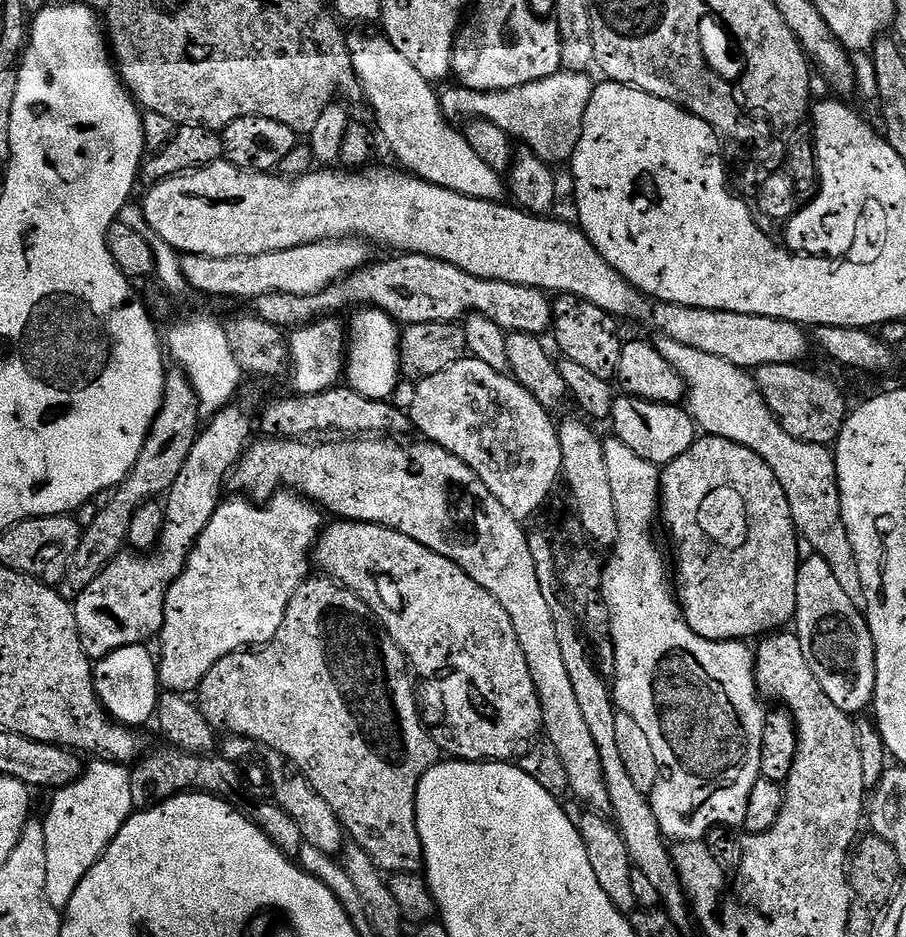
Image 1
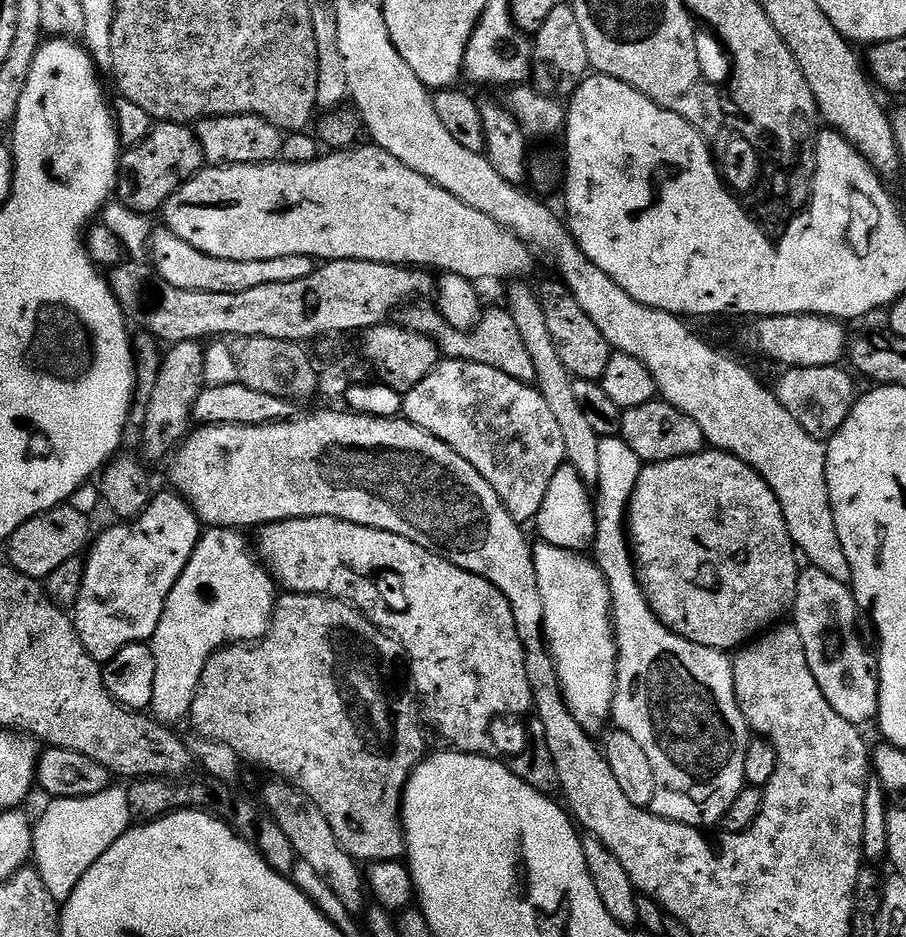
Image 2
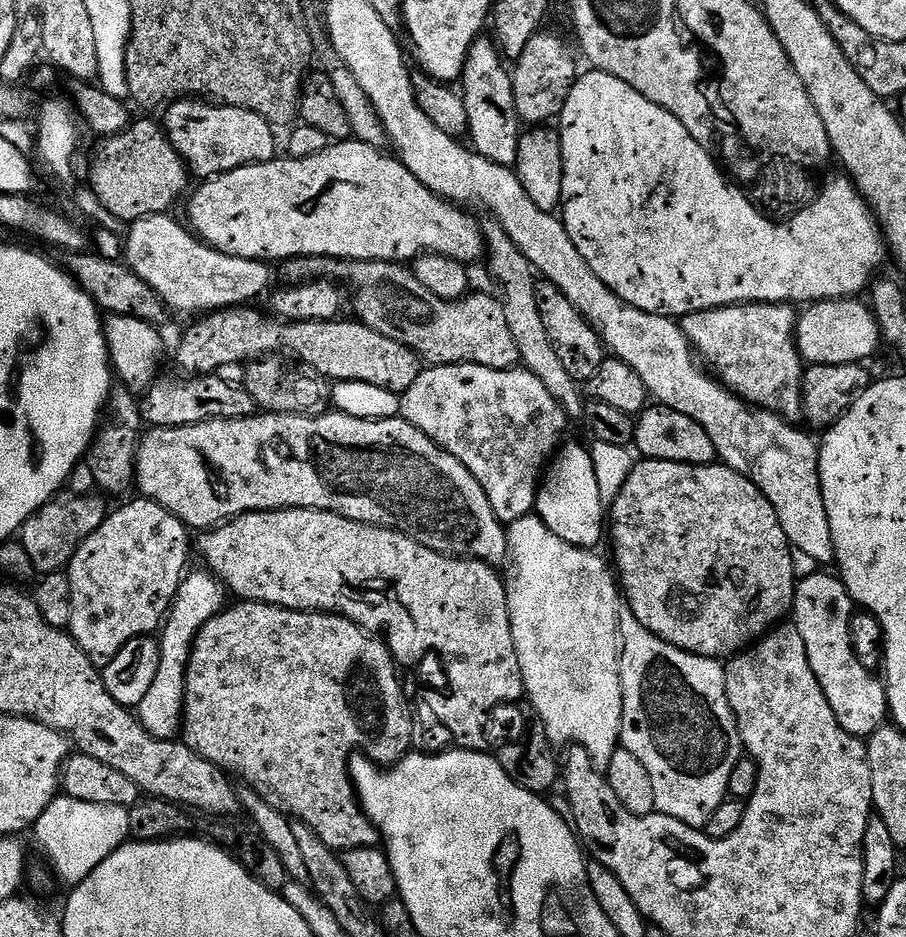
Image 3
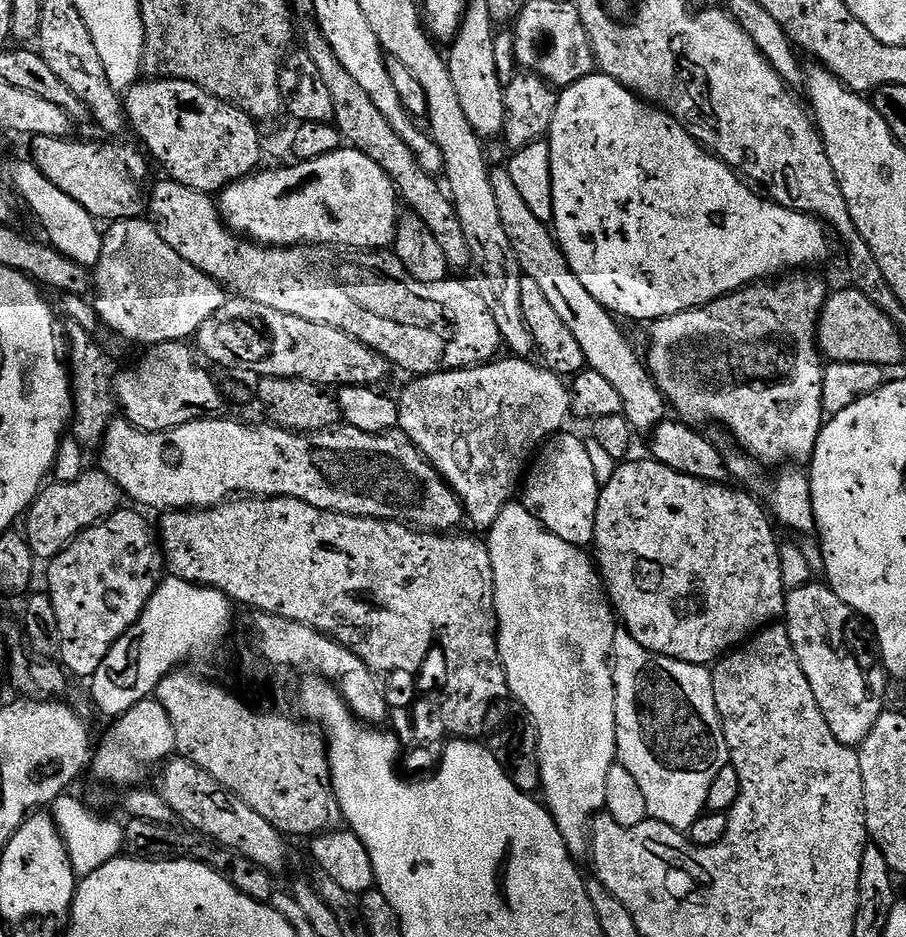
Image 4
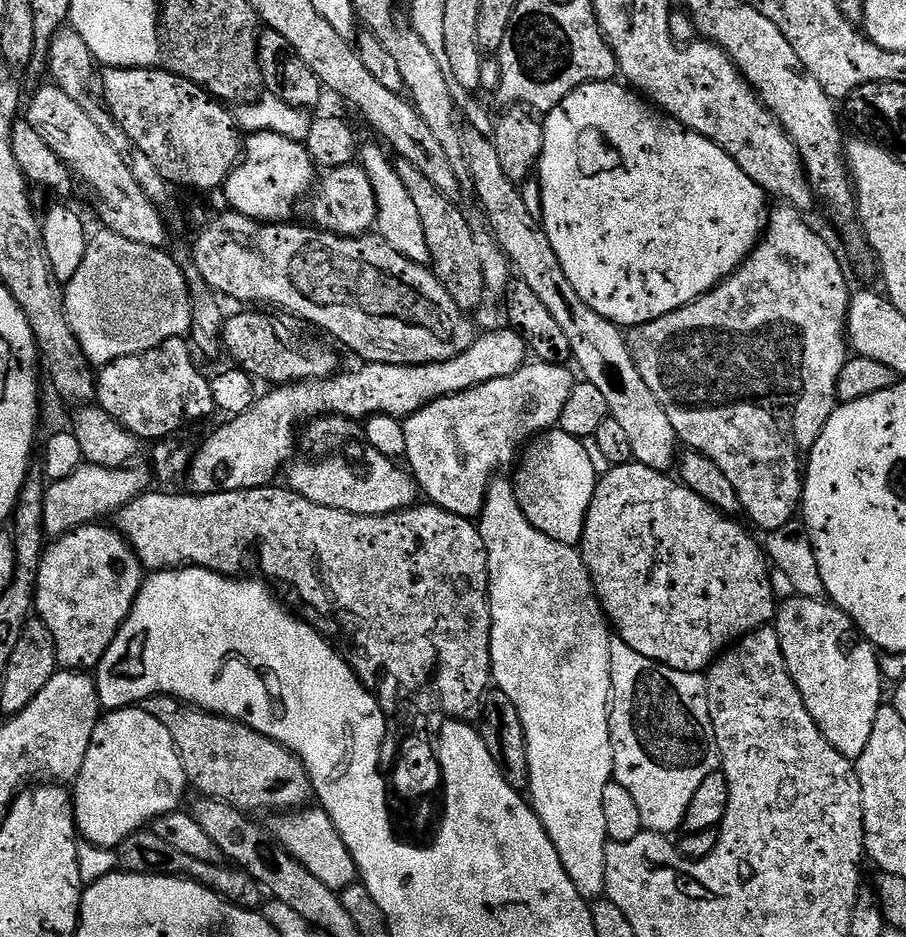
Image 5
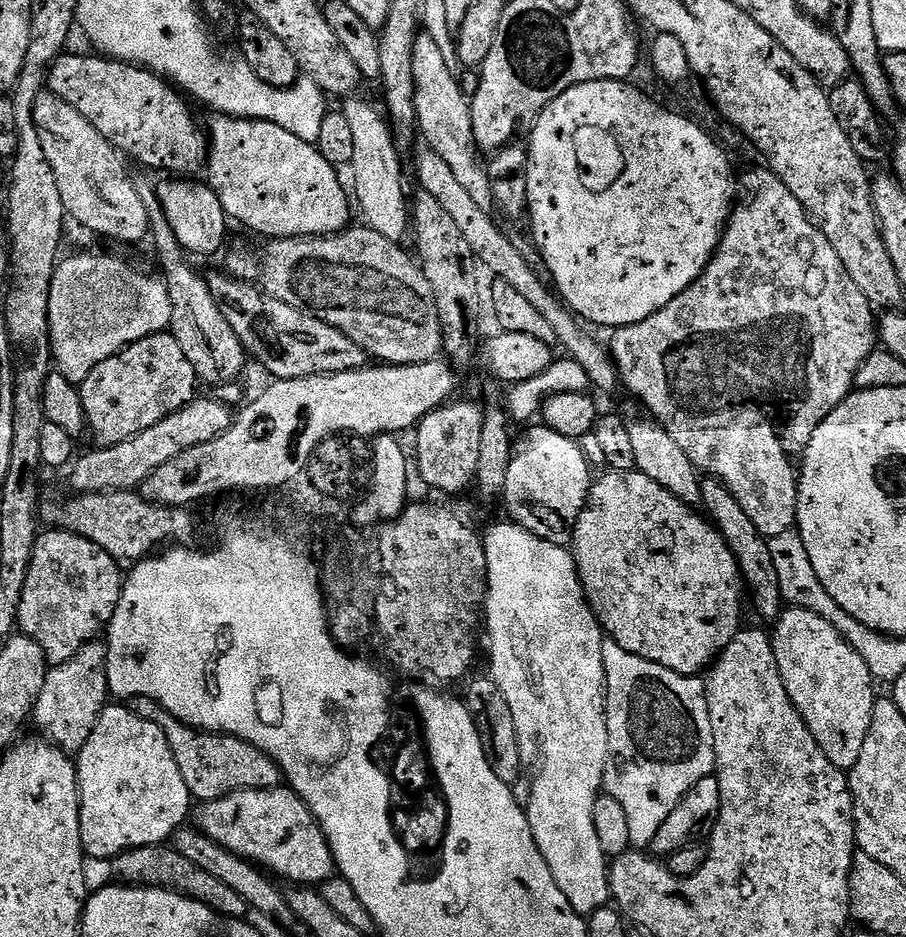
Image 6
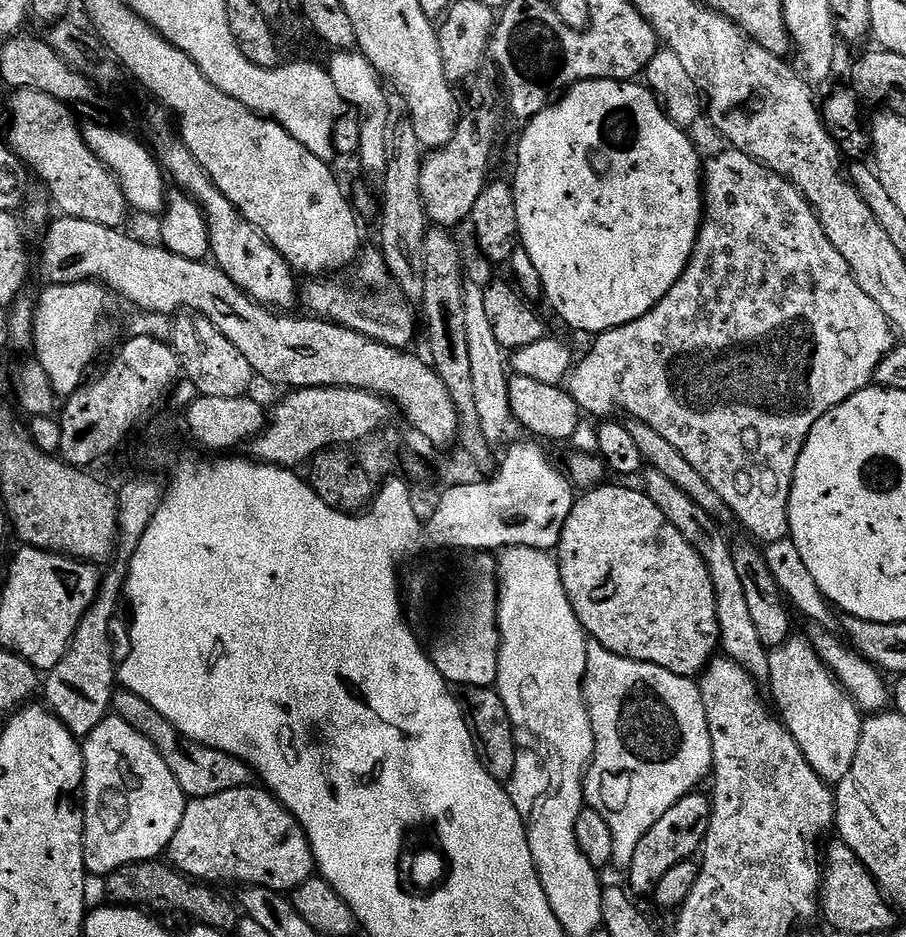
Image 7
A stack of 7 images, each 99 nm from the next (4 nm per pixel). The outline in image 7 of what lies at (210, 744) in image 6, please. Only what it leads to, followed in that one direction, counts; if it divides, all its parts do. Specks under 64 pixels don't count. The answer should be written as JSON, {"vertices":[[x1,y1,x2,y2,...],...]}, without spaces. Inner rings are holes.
{"vertices":[[123,690,113,691,111,711,124,722,130,722,130,726,134,726,142,734,146,734,150,742,154,742,166,766,170,766,170,774,178,778,178,786,182,786,185,797,197,800,210,794,222,794,222,790,245,787,251,781,248,779,253,779,252,769,243,760,181,736,180,731,169,720,162,718,162,714,158,714,158,710,150,706,150,702,138,698,138,694]]}

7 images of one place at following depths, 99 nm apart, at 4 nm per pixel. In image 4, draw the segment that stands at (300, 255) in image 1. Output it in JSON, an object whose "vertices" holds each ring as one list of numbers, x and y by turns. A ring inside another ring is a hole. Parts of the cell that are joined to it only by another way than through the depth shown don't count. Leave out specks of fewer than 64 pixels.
{"vertices":[[151,219,114,220,107,228,103,233,101,258,94,267,94,288,100,291,94,297,94,305,97,321,101,325,104,323,110,331,117,332,122,339,143,346,187,341,195,337,206,318,222,310,222,306,230,299,220,281,186,262,178,250,174,250,161,238,160,231]]}

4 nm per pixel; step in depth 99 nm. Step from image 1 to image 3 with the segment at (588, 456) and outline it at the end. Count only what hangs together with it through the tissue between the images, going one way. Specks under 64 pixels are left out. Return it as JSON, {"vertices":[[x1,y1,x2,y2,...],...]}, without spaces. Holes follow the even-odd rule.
{"vertices":[[488,218,485,221,482,224,482,231,488,272,492,275,493,282,496,283,497,290,495,289,495,291,498,293,502,310,506,310,506,323,510,325,514,346,518,346,520,364,527,371,534,373,538,382,542,382,542,386,546,386,546,390,550,390,550,394,554,394,554,398,564,407,564,411,568,413,569,417,583,417,585,401,580,400,581,385,574,378,570,378,566,366,562,366,558,354,554,354,550,334,546,334,546,326,542,322,542,314,538,310,537,273,534,271,532,263,522,254,522,250,518,250,518,246,514,246,510,234,506,234,506,230,502,230,502,226,495,220]]}

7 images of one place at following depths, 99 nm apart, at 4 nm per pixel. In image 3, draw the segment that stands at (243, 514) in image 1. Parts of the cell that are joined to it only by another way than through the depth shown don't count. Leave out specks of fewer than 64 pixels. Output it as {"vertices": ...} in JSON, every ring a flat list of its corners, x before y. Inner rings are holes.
{"vertices":[[207,570,189,571,180,583,176,599,168,609,168,615,158,636,160,646,158,674,154,674,154,682,150,682,150,690,146,690,146,698,142,698,138,706,140,725,154,738,175,740,181,735,184,723,184,679,192,657,192,644,196,641,198,630,202,630,202,626,206,626,210,618,224,611,226,607,224,596,226,597,226,589,223,583]]}

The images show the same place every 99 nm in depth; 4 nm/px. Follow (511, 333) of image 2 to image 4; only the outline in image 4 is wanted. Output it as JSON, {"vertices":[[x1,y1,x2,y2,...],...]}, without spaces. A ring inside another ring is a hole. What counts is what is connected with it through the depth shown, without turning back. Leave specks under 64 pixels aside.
{"vertices":[[167,178,161,181,152,196,150,192,150,219,161,238,178,250,186,262,220,281,229,293,250,302,262,302,262,306,282,310,282,314,294,314,294,318,306,318,306,322,334,326,385,356,389,365,396,367,397,364,402,371,412,372,413,377,475,368,501,355,498,322,494,322,490,306,486,306,475,287,467,288,455,278,438,284,418,282,418,278,411,276,401,260,388,250,353,250,331,244,257,244,251,238,241,238,224,223,217,201,209,193]]}

